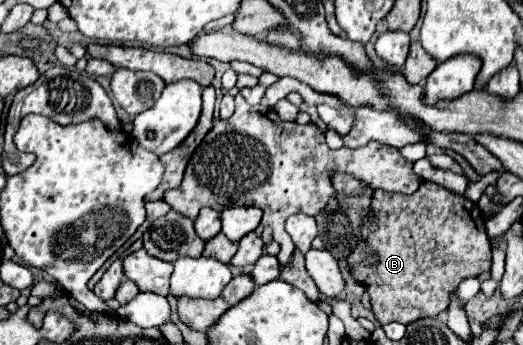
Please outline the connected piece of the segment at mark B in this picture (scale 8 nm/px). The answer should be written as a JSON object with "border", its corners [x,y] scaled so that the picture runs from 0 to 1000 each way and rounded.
{"border":[[[807,528],[803,545],[784,568],[719,551],[707,614],[711,626],[692,667],[688,701],[673,719],[665,765],[677,783],[681,812],[700,829],[711,870],[711,899],[730,945],[742,933],[784,939],[803,922],[837,916],[853,899],[860,846],[872,841],[887,806],[910,806],[941,777],[941,719],[922,614],[914,591],[891,568],[868,562],[830,528]]]}

